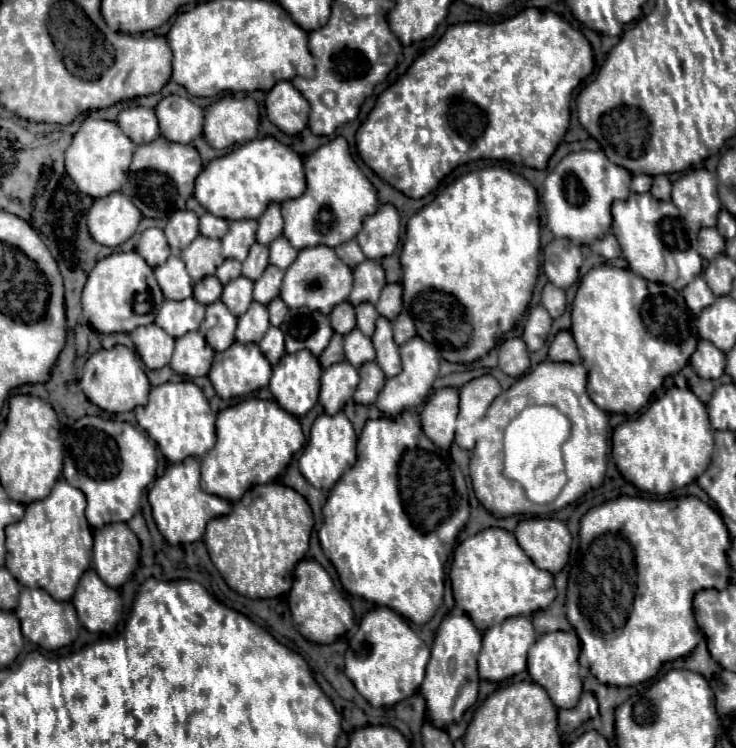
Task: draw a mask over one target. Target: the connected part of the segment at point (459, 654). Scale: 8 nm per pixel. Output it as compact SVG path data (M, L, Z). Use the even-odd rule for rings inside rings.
M449 614L439 624L431 660L427 664L427 674L421 684L421 694L427 700L427 718L437 728L445 728L449 722L461 720L465 710L477 702L479 674L477 674L477 654L481 650L481 632L475 628L467 614Z

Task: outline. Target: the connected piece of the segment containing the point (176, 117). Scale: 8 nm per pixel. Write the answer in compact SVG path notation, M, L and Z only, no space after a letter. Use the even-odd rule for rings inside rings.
M165 96L157 108L161 134L179 144L189 144L203 132L203 108L183 96Z

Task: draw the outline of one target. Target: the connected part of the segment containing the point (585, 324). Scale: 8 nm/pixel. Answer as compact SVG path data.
M609 264L591 268L579 282L573 308L571 308L571 320L573 320L571 334L577 342L581 360L589 370L587 392L591 400L605 412L625 412L626 415L632 416L647 407L654 399L655 392L662 387L665 376L679 372L689 362L689 356L693 354L693 350L696 350L698 337L694 335L683 344L673 344L673 342L653 338L647 332L640 316L640 308L648 296L645 279L631 272L630 269L615 268Z

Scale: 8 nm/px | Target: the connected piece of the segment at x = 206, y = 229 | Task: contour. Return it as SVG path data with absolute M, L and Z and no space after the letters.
M205 212L201 216L201 234L207 238L219 238L221 240L227 234L227 228L229 228L229 224L223 218L211 216L209 212Z

